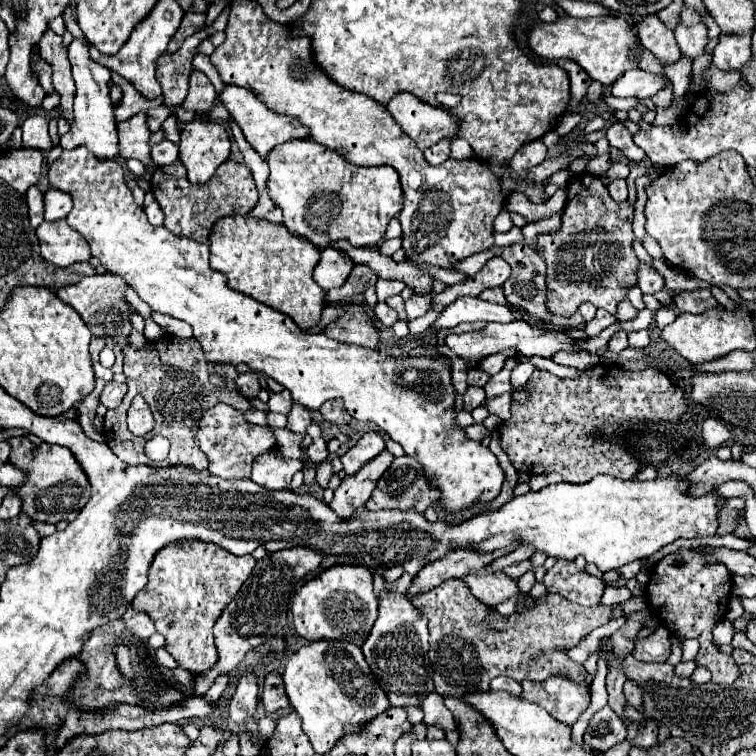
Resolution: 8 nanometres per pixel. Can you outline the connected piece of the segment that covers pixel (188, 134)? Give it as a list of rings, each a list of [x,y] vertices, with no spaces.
[[[195,118],[181,130],[179,160],[193,184],[207,182],[219,164],[229,158],[231,140],[227,130],[209,118]]]

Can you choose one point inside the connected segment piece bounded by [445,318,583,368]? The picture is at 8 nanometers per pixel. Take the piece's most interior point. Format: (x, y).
(471, 346)

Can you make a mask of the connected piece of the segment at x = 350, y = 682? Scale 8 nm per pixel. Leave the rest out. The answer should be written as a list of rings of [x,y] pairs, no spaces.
[[[323,640],[299,648],[287,660],[283,682],[291,706],[303,720],[303,732],[309,736],[317,754],[325,754],[339,738],[357,732],[389,706],[389,700],[383,688],[375,682],[361,648],[351,642]]]

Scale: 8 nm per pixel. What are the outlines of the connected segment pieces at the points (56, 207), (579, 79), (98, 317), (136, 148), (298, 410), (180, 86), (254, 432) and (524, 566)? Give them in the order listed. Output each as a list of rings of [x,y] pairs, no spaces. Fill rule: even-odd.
[[[49,188],[45,192],[45,220],[61,220],[65,218],[73,208],[73,202],[71,202],[71,196],[67,192],[61,192],[61,190],[55,190],[55,188]]]
[[[561,58],[559,62],[555,62],[559,66],[563,66],[569,74],[569,80],[571,80],[571,100],[567,104],[567,110],[565,114],[573,114],[575,108],[581,104],[581,100],[585,98],[585,92],[591,84],[591,78],[587,76],[587,72],[577,64],[577,62],[571,62],[569,58]]]
[[[115,274],[85,276],[79,284],[65,286],[65,288],[57,290],[57,296],[65,304],[69,304],[71,308],[75,308],[79,312],[79,316],[89,326],[89,330],[91,330],[93,336],[111,338],[121,348],[127,348],[127,344],[129,344],[129,334],[133,330],[131,316],[135,314],[133,306],[127,302],[125,294],[127,294],[127,284],[123,282],[123,278],[119,278]]]
[[[139,112],[133,118],[117,124],[119,132],[119,154],[121,158],[137,158],[145,166],[143,180],[151,178],[151,172],[147,170],[151,166],[151,152],[149,152],[149,126],[147,126],[147,114]]]
[[[297,402],[293,404],[293,410],[289,412],[289,424],[287,424],[287,428],[291,430],[291,432],[295,432],[295,434],[305,434],[307,432],[307,428],[311,426],[311,414],[309,414],[309,410],[305,408],[305,406],[299,406]]]
[[[229,6],[223,8],[219,18],[209,27],[206,26],[193,36],[186,38],[183,46],[175,54],[165,52],[157,60],[157,80],[159,80],[159,84],[163,88],[163,96],[165,96],[163,104],[179,106],[185,100],[188,92],[189,74],[193,70],[191,60],[195,56],[197,44],[200,44],[204,38],[213,32],[224,31],[227,20],[229,20]]]
[[[217,404],[211,410],[207,410],[201,418],[199,432],[197,432],[197,442],[199,448],[207,454],[209,458],[209,472],[221,478],[249,478],[251,476],[251,462],[275,448],[275,438],[269,428],[261,428],[257,424],[249,424],[243,416],[243,412],[227,406],[227,404]]]
[[[530,560],[522,561],[518,564],[508,566],[503,569],[503,572],[508,576],[511,576],[516,582],[527,571],[531,570],[532,564]]]

